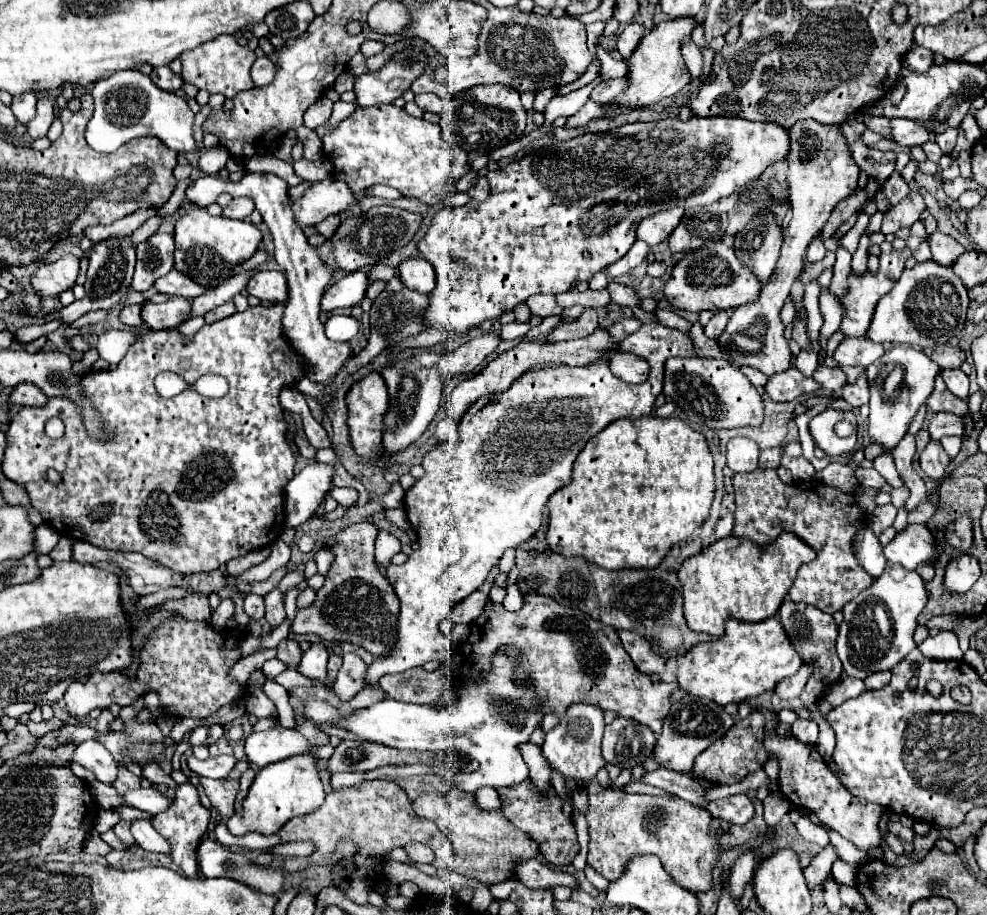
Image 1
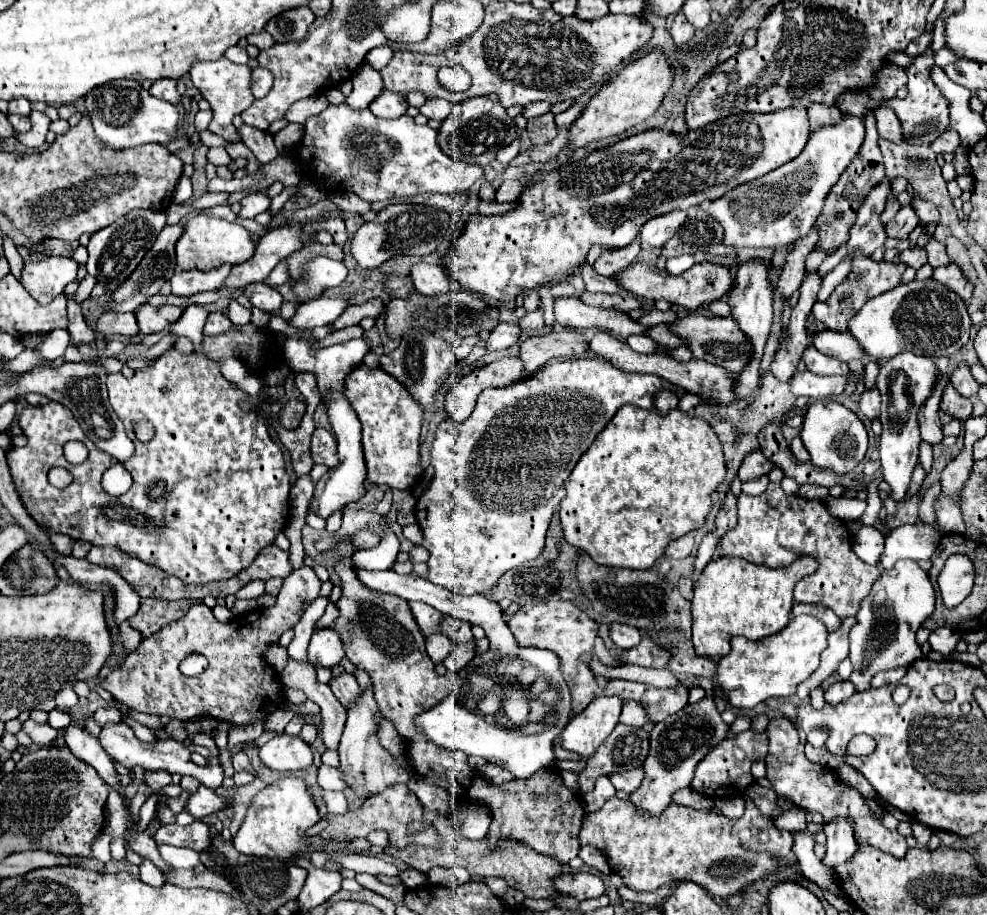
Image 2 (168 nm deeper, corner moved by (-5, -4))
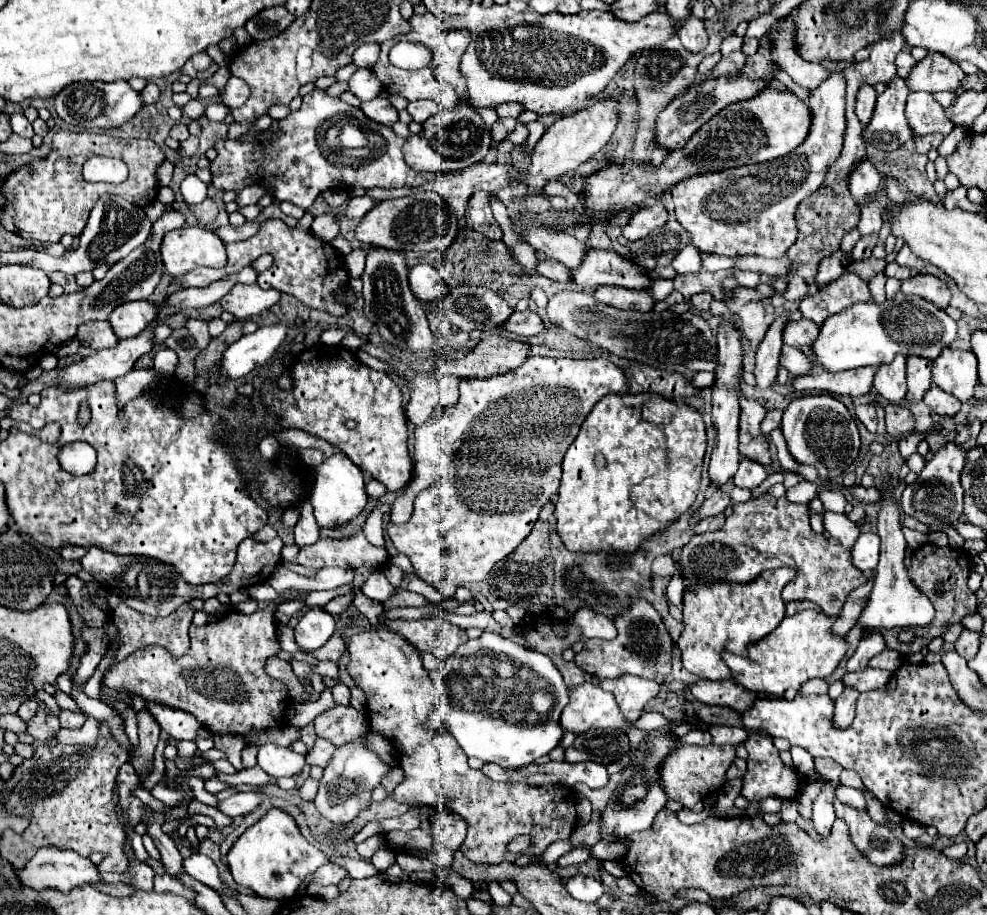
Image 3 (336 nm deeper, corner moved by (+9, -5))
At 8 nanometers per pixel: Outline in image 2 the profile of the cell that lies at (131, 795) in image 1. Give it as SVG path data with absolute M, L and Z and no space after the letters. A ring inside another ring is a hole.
M201 786L199 792L189 798L189 804L185 806L185 810L195 818L205 818L209 814L215 814L215 812L227 808L227 806L231 806L231 798L217 796L211 788Z

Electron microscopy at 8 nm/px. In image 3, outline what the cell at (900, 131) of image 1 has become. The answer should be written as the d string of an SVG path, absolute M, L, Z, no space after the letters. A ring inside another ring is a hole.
M861 87L859 95L857 95L857 107L855 107L855 113L861 121L863 127L869 125L871 117L873 117L873 109L875 109L875 99L877 99L877 93L873 87Z

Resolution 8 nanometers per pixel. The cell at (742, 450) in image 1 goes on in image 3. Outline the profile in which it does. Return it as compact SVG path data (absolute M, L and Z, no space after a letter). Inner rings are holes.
M743 457L741 463L739 463L739 469L733 477L733 483L741 489L755 489L765 481L765 477L767 477L765 467L761 467L757 461L751 461L751 459Z

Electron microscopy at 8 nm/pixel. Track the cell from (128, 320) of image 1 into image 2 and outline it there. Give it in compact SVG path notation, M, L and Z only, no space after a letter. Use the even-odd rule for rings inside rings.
M103 312L103 314L97 318L95 328L97 328L97 332L99 332L103 338L109 338L109 336L113 336L113 334L135 336L135 334L139 332L139 326L137 326L137 320L135 320L135 314L133 314L133 312L125 312L125 314Z

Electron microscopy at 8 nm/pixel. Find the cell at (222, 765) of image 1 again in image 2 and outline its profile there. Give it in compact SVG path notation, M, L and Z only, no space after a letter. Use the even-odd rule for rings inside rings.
M109 722L105 726L101 726L101 732L99 732L99 744L103 746L103 750L113 758L117 760L119 764L123 764L125 768L135 768L135 766L141 766L145 770L167 770L169 774L189 774L193 778L197 778L203 786L209 786L209 788L219 788L221 782L223 782L223 768L221 766L197 766L191 762L191 752L187 750L187 746L183 742L177 742L177 740L159 740L155 744L145 744L141 740L135 738L131 726L127 722Z

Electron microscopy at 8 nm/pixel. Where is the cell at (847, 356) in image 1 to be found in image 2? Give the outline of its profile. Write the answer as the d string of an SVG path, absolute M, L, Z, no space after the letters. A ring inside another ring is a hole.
M821 330L813 336L813 348L819 352L849 362L853 358L863 358L865 352L859 342L849 332L835 332L835 330Z

